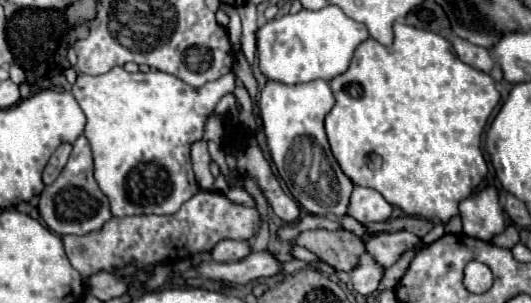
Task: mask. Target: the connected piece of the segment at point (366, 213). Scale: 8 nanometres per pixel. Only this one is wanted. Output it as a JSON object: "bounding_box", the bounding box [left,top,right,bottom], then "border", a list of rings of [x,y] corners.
{"bounding_box":[349,186,393,222],"border":[[[355,186],[351,194],[351,204],[349,204],[349,216],[353,216],[359,222],[383,222],[391,216],[393,206],[373,188],[363,188]]]}

